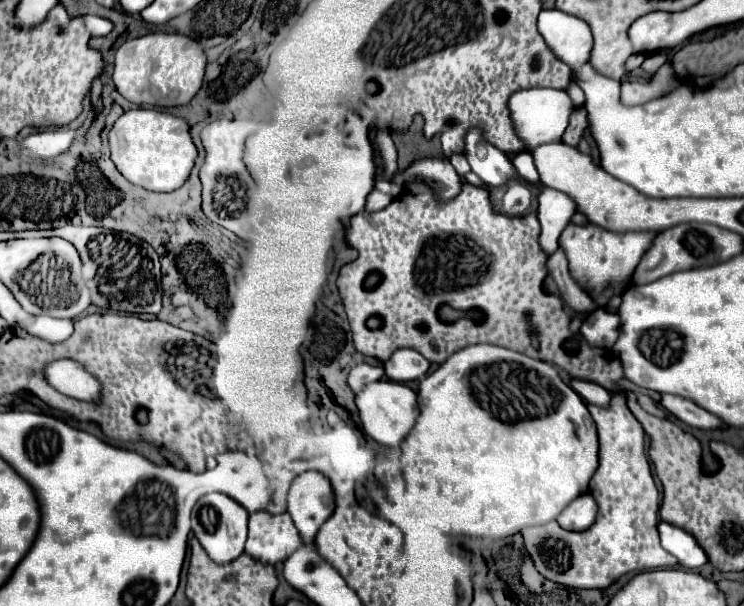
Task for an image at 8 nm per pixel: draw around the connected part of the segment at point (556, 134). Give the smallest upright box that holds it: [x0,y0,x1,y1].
[508,89,572,151]

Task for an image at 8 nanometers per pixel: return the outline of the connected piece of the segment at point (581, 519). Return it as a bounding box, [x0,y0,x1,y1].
[558,493,596,531]

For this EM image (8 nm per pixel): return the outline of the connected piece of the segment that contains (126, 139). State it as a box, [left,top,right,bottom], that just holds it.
[108,109,196,193]

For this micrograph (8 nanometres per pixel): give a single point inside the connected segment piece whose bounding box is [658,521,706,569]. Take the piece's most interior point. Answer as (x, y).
(682, 545)

